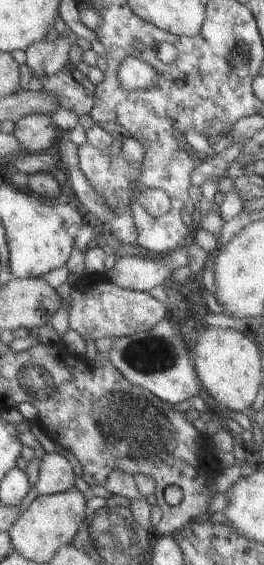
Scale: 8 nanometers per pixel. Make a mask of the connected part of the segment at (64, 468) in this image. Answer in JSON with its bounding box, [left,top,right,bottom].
[18,452,73,516]

